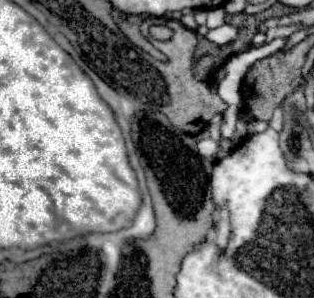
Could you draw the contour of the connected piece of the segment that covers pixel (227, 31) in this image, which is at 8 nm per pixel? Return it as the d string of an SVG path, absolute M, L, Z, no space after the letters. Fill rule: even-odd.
M220 25L216 29L210 29L206 33L206 39L212 41L212 43L216 43L216 45L226 45L226 43L234 41L236 35L238 35L236 27L232 27L232 25Z

